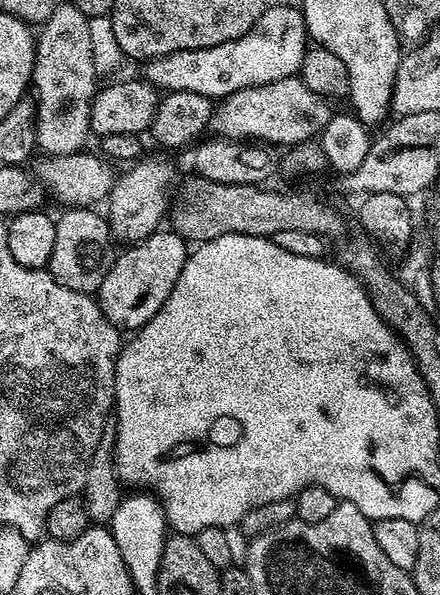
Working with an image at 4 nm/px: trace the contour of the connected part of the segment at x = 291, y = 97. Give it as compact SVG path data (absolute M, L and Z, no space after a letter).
M298 77L274 81L257 87L247 87L241 91L235 91L219 100L212 112L210 131L213 136L221 139L235 139L237 141L259 141L264 145L276 145L281 143L287 149L295 148L297 145L307 144L319 136L322 129L326 129L326 121L334 114L334 107L324 96L314 93Z

